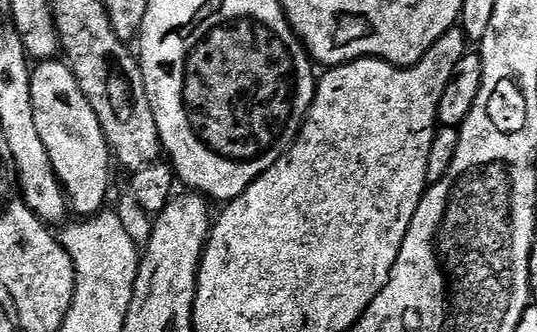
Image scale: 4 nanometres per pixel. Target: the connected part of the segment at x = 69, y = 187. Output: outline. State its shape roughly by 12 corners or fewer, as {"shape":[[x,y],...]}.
{"shape":[[57,58],[30,72],[32,113],[71,212],[95,216],[112,156]]}

